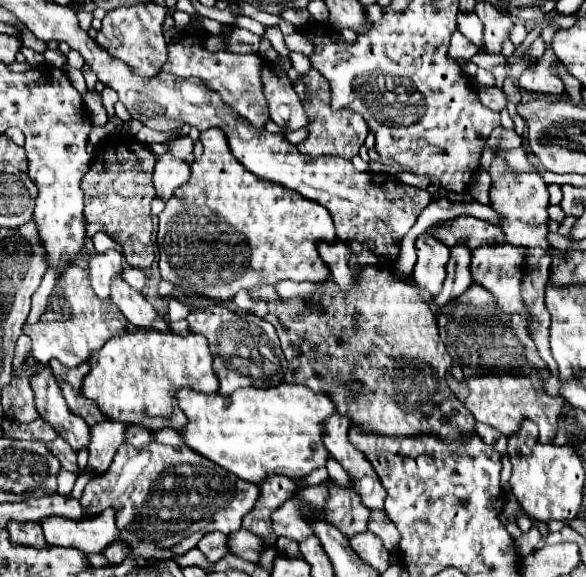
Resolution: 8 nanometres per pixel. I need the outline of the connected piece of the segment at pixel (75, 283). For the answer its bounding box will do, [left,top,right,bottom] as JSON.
[24,265,128,367]

